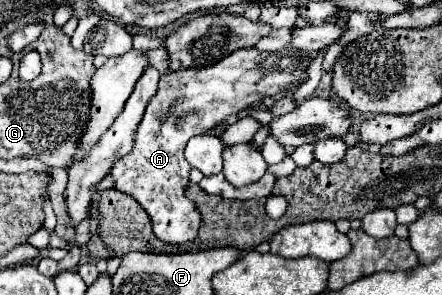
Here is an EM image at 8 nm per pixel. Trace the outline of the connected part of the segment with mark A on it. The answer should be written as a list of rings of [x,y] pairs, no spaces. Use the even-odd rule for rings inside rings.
[[[242,49],[242,51],[234,51],[232,55],[224,57],[222,61],[204,67],[204,69],[180,69],[180,71],[172,71],[168,75],[160,77],[160,87],[156,97],[150,99],[144,119],[138,125],[138,133],[136,133],[136,143],[132,147],[132,151],[122,157],[110,171],[110,175],[116,179],[114,189],[134,197],[144,211],[150,215],[152,219],[152,229],[154,235],[166,243],[186,243],[186,241],[194,241],[198,237],[198,229],[202,225],[200,213],[194,207],[194,203],[184,195],[184,187],[188,185],[188,175],[190,175],[190,163],[184,159],[184,147],[186,143],[196,137],[206,133],[210,127],[216,127],[222,123],[222,119],[226,115],[234,115],[258,101],[262,101],[264,97],[274,97],[278,93],[286,93],[290,89],[294,89],[296,85],[304,83],[308,79],[308,67],[314,61],[314,53],[304,53],[298,49],[282,49],[282,51],[258,51],[258,49]]]

